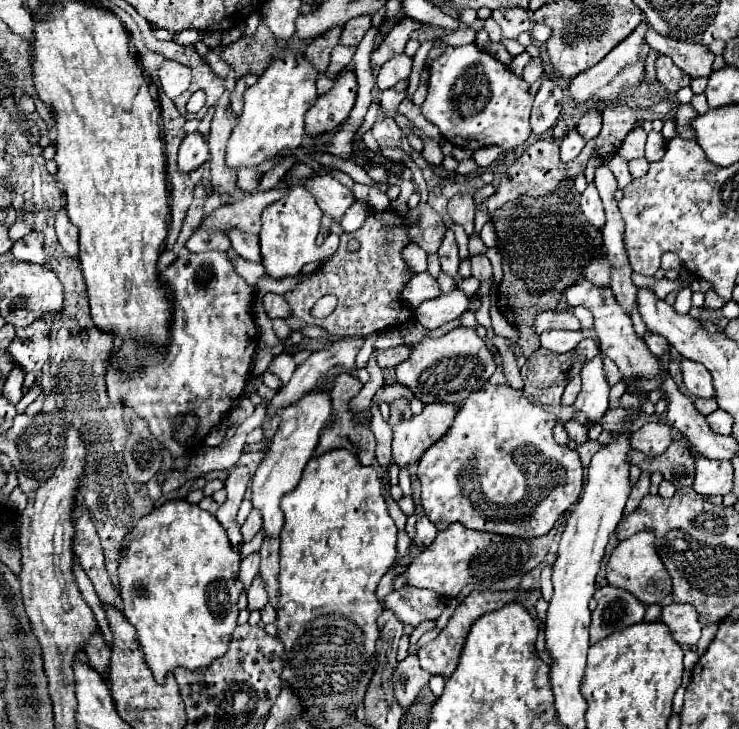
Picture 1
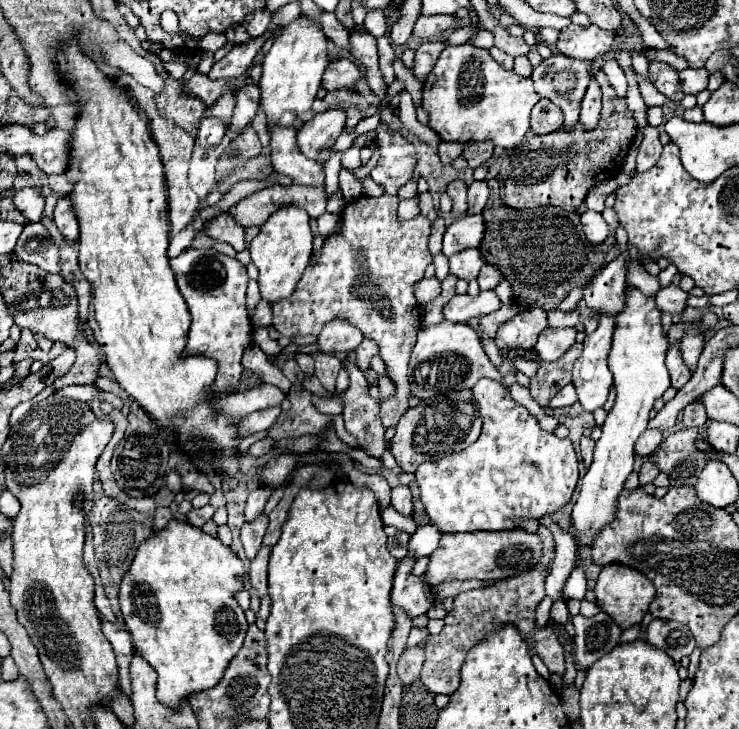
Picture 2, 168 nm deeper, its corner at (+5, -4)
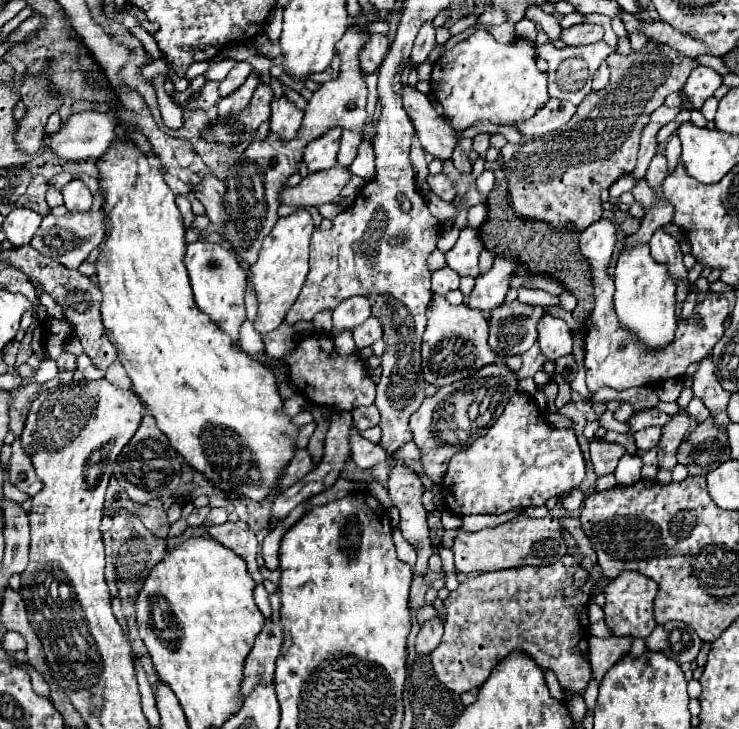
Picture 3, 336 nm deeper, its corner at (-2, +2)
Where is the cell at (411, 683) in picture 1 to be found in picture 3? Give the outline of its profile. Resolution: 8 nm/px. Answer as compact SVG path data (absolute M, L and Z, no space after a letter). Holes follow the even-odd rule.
M437 616L421 626L421 630L417 634L417 642L415 642L415 652L419 656L431 654L439 646L441 636L443 636L443 618Z

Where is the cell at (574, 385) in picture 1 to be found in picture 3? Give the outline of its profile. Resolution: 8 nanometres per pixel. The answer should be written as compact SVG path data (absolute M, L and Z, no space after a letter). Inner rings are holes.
M561 382L561 384L559 384L559 394L557 394L557 398L555 398L555 406L557 406L557 408L565 406L565 404L571 400L571 394L573 394L571 386L565 384L565 382Z

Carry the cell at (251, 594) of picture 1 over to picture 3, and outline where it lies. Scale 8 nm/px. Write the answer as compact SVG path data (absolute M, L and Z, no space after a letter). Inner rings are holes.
M299 504L285 520L281 520L273 530L269 530L269 534L265 536L263 544L261 544L261 554L263 554L263 560L265 560L265 566L269 570L277 570L279 568L279 542L283 538L283 534L307 512L307 506Z

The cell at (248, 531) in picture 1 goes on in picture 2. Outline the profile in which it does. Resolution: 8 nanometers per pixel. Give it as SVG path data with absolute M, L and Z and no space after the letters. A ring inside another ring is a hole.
M266 486L266 488L258 488L258 490L250 492L248 502L246 502L246 512L244 512L246 522L252 522L256 516L260 516L260 514L264 512L264 506L266 506L266 502L268 502L270 494L272 494L272 490L270 490L268 486Z

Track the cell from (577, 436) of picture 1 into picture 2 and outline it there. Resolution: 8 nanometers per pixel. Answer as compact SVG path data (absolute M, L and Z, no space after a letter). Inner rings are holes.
M582 436L582 440L580 440L580 452L582 452L582 460L584 460L584 464L586 466L590 466L592 464L592 452L594 452L594 440L592 438L586 438L586 436Z

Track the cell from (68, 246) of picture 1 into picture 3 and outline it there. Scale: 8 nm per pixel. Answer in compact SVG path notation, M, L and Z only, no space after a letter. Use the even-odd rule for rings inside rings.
M71 180L63 190L63 200L65 200L65 208L69 212L89 212L91 204L93 204L93 194L89 192L89 188L81 182L81 180Z

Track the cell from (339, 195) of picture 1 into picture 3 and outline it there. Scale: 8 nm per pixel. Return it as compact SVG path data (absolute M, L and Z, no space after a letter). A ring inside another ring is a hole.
M285 96L273 100L271 110L271 134L279 136L281 140L297 138L303 124L303 112Z

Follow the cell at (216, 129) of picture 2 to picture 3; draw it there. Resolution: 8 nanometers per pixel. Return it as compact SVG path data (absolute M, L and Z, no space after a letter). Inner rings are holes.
M251 72L247 82L237 92L233 92L231 96L225 96L217 102L217 116L219 118L229 118L231 114L239 114L239 110L247 108L257 84L259 84L259 74Z

